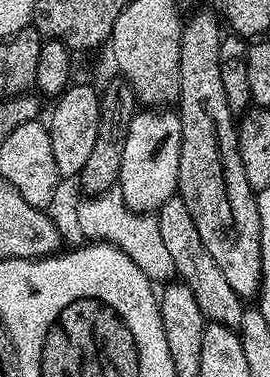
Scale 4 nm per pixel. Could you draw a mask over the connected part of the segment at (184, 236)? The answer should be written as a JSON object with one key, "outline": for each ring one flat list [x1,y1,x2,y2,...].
{"outline":[[174,197,165,202,155,216,164,246,174,261,176,278,185,283,191,289,191,293,195,293,195,301,205,314,206,320,210,323,222,323,234,329,240,328,246,304,235,293,235,289,231,289,227,277,223,277,223,269,215,265,211,253,207,253,207,245,203,245,203,237,199,237,199,229,195,229,191,209,187,209,180,197]]}

